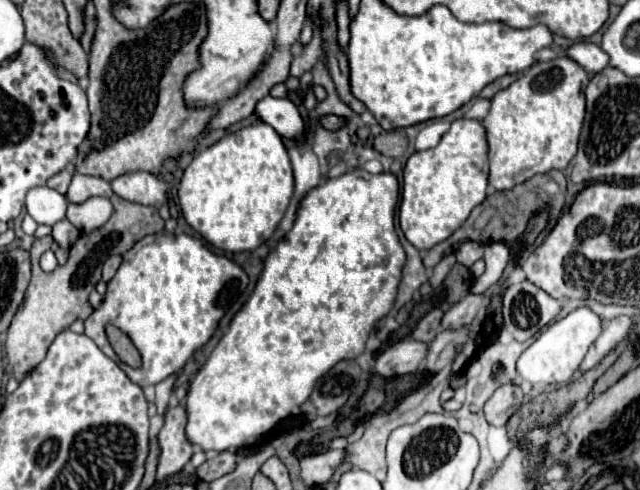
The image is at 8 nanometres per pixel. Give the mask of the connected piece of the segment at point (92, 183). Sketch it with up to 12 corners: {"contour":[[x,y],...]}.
{"contour":[[75,174],[65,196],[83,204],[91,196],[111,198],[107,180]]}

